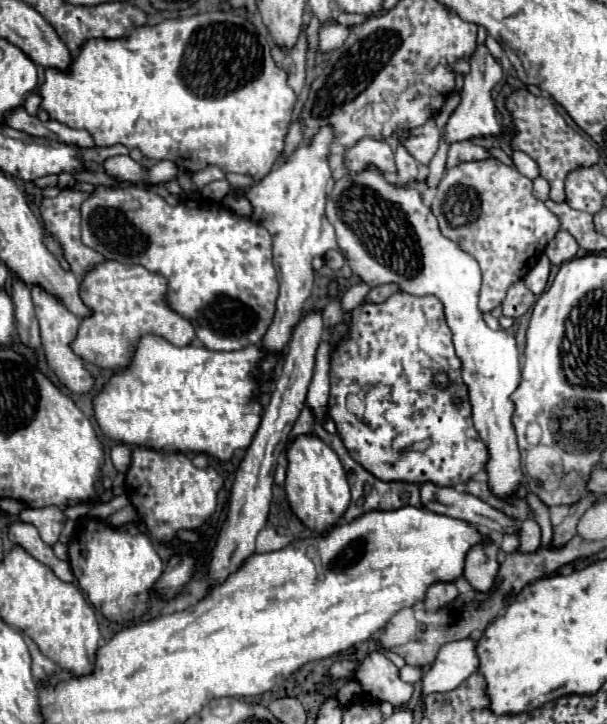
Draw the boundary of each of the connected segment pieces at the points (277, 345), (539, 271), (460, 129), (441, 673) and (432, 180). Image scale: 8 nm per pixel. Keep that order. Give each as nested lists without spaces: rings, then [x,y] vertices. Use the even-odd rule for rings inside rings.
[[[322,125],[310,137],[308,145],[296,147],[294,153],[290,153],[284,163],[274,167],[272,173],[268,173],[260,183],[256,183],[252,189],[246,191],[254,209],[252,219],[262,227],[266,227],[266,231],[274,239],[274,267],[280,283],[276,315],[262,341],[262,347],[268,353],[280,353],[286,347],[290,331],[302,317],[304,303],[310,297],[314,283],[312,259],[316,255],[324,255],[330,249],[338,249],[336,233],[324,213],[326,187],[332,177],[328,163],[332,143],[334,143],[332,125]]]
[[[546,255],[540,257],[540,261],[536,263],[536,267],[524,277],[524,283],[528,285],[528,289],[538,297],[548,283],[548,275],[550,275],[550,261]]]
[[[480,43],[470,59],[470,73],[464,77],[464,87],[460,93],[460,105],[450,115],[446,127],[444,127],[444,139],[448,143],[464,141],[464,139],[482,139],[488,135],[498,135],[500,125],[494,117],[496,105],[492,101],[492,87],[502,79],[502,67],[496,63],[496,59],[490,55],[484,43]]]
[[[458,639],[442,645],[436,661],[422,679],[422,701],[428,693],[446,693],[456,689],[464,679],[468,679],[478,669],[478,641]]]
[[[442,139],[440,141],[440,147],[438,147],[438,153],[436,153],[436,157],[430,161],[430,175],[428,175],[428,185],[430,187],[436,187],[438,183],[440,183],[440,179],[442,179],[442,175],[444,175],[444,171],[446,171],[446,153],[448,153],[448,143]]]

